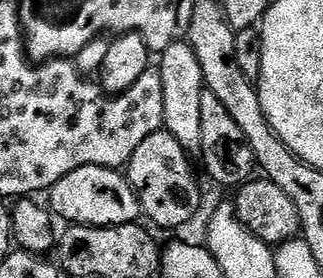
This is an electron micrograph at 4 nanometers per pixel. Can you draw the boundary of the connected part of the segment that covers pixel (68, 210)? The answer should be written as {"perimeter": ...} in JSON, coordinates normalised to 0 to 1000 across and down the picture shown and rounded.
{"perimeter":[[[266,597],[214,619],[152,687],[152,752],[173,788],[235,813],[384,813],[437,784],[430,712],[390,622],[322,597]]]}

